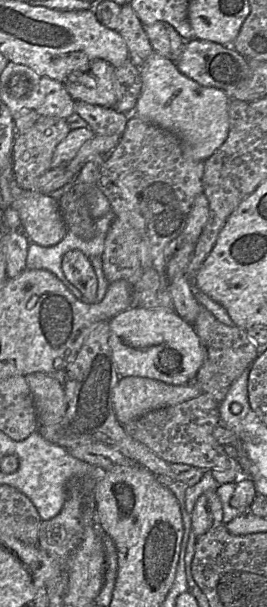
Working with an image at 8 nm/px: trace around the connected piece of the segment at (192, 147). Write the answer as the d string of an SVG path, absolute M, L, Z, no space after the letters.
M152 52L140 66L142 75L142 90L138 96L135 108L130 115L152 123L175 134L183 143L188 158L195 161L205 161L214 154L226 141L229 133L229 97L222 90L205 87L182 74L176 65L162 55Z

